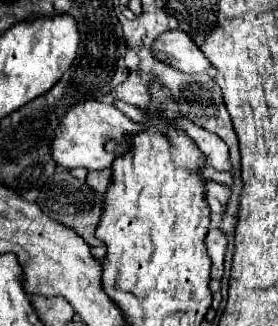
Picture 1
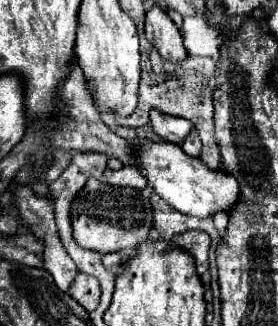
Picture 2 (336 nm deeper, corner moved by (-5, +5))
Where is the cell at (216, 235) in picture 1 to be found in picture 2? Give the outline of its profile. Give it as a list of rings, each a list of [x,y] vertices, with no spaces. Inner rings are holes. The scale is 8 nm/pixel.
[[[186,231],[184,235],[178,235],[174,239],[174,245],[184,247],[196,257],[196,269],[198,275],[208,271],[208,247],[210,247],[210,235],[204,231]]]

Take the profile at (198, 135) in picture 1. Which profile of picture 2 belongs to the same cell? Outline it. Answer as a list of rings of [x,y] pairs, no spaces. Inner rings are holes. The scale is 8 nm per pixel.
[[[152,111],[150,125],[164,141],[178,143],[178,145],[182,145],[184,139],[188,137],[188,133],[194,129],[194,123],[188,123],[188,119],[164,115],[160,111]]]

